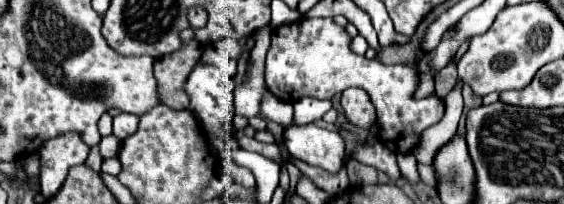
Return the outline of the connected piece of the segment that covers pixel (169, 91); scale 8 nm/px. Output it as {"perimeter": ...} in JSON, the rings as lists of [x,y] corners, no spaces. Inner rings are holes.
{"perimeter":[[[184,29],[182,39],[184,39],[182,49],[178,49],[166,59],[154,61],[154,77],[160,101],[174,109],[186,109],[190,105],[190,97],[184,91],[184,81],[188,79],[188,73],[192,71],[202,53],[200,43],[194,41],[192,29]]]}

